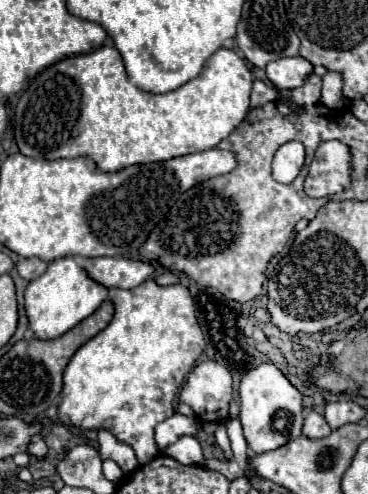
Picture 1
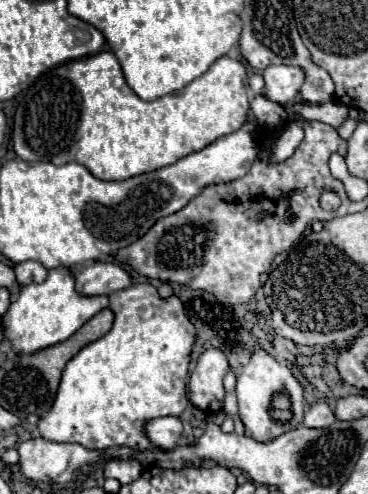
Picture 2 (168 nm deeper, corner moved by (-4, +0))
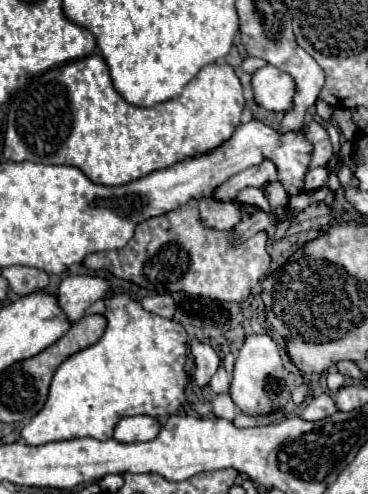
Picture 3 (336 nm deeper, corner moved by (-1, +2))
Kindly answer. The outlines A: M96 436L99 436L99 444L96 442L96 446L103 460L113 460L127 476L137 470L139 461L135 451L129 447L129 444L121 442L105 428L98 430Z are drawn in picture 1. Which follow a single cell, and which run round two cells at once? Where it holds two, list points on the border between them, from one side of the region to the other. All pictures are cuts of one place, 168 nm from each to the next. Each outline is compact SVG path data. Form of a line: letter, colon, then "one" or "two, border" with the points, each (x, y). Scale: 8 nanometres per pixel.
A: one

